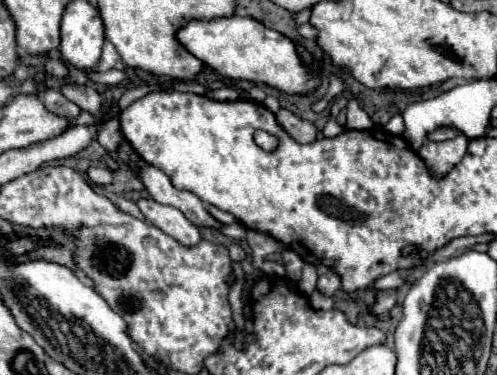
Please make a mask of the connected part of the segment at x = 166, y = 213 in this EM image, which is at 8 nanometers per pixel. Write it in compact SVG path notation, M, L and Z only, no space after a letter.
M139 199L137 207L141 209L141 213L145 215L145 219L149 223L159 227L167 235L171 235L179 245L183 245L183 247L199 245L201 231L195 225L191 225L179 209L161 205L153 199Z

